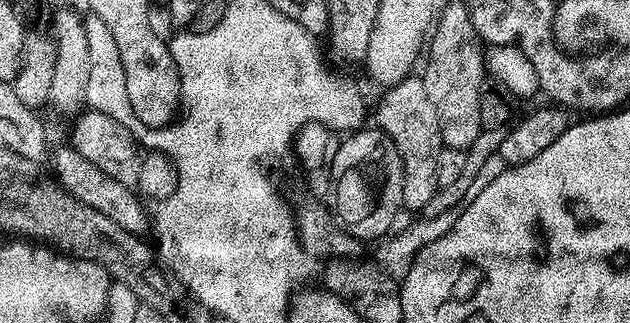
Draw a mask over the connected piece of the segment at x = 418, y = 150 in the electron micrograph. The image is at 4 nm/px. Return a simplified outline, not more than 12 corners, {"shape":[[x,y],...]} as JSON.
{"shape":[[422,76],[379,101],[378,128],[403,159],[403,203],[421,211],[444,148]]}

